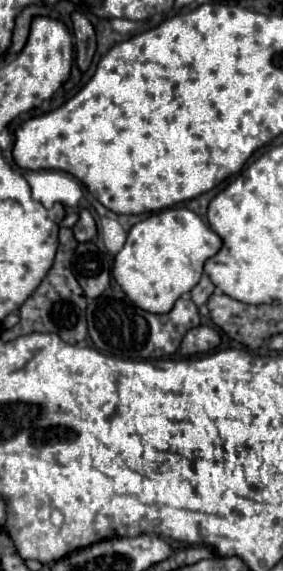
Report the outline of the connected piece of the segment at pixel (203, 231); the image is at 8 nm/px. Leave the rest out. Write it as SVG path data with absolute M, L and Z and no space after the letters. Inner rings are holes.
M172 207L138 221L114 259L112 277L132 303L150 313L166 313L176 299L200 281L204 261L214 257L222 239L190 209Z

